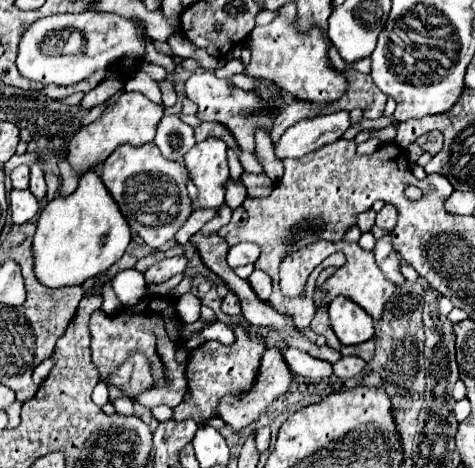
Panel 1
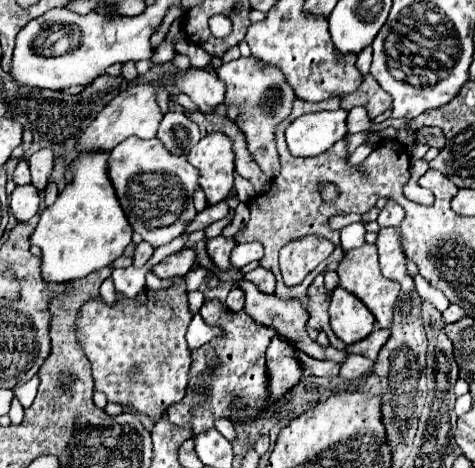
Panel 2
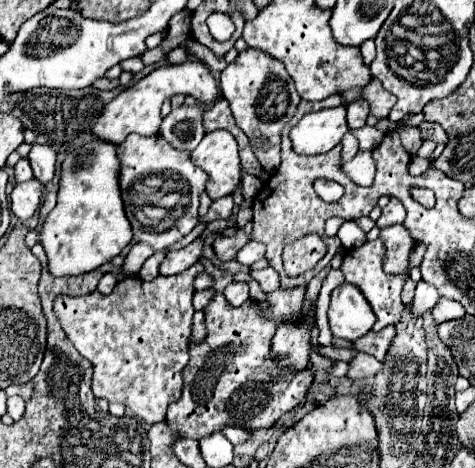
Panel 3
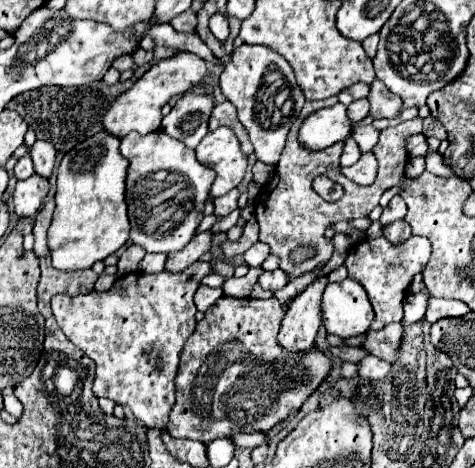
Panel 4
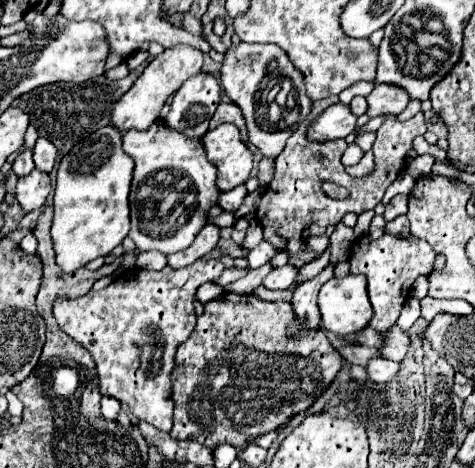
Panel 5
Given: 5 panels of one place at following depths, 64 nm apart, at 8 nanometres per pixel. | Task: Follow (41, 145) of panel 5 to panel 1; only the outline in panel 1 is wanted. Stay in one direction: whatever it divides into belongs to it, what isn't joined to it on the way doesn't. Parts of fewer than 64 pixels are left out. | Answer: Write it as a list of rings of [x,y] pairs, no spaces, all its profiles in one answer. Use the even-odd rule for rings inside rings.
[[[42,158],[34,166],[30,166],[30,192],[36,196],[38,202],[44,200],[46,196],[46,182],[44,182],[44,164]]]

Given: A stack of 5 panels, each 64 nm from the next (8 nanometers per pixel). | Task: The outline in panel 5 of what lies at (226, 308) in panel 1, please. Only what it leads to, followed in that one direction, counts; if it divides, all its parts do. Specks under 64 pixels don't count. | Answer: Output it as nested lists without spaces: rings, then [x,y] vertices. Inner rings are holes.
[[[264,264],[262,268],[256,268],[256,270],[250,268],[244,278],[228,284],[224,290],[226,290],[226,292],[234,292],[234,294],[252,294],[252,292],[262,284],[264,276],[266,276],[270,270],[272,270],[272,266],[268,266],[268,264]]]

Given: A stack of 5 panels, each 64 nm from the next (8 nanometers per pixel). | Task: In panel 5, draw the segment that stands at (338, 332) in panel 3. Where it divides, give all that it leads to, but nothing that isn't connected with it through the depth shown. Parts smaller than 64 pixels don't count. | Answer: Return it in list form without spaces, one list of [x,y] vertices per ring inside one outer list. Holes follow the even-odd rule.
[[[352,276],[328,280],[318,296],[322,326],[338,336],[360,332],[372,318],[372,306],[366,292],[366,278]]]

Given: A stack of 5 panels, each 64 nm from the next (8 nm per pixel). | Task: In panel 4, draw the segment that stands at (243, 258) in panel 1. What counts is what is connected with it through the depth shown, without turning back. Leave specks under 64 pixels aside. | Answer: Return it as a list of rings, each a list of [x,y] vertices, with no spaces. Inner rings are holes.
[[[264,242],[252,244],[252,246],[242,254],[242,258],[244,258],[244,262],[246,262],[248,266],[260,266],[260,264],[266,260],[266,256],[268,256],[268,244],[264,244]]]

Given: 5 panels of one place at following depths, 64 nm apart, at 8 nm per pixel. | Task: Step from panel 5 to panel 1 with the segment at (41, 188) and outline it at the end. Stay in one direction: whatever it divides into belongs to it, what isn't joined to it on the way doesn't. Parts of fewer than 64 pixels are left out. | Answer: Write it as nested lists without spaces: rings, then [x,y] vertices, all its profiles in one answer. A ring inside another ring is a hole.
[[[12,190],[10,192],[10,216],[12,224],[24,224],[32,220],[38,212],[38,202],[30,190]]]

